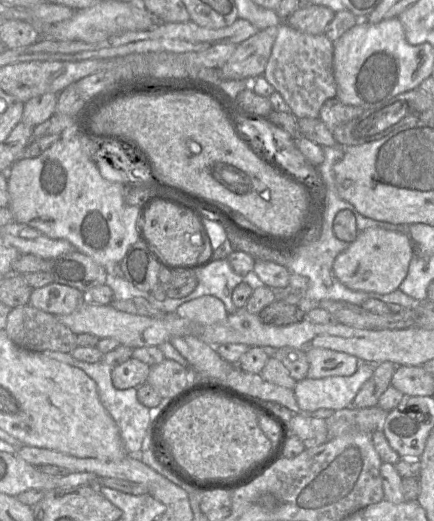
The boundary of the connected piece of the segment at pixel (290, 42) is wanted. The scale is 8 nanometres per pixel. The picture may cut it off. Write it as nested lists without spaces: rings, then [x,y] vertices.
[[[284,20],[278,25],[278,33],[263,76],[281,94],[298,119],[319,118],[322,105],[336,97],[333,53],[333,42],[325,33],[304,33],[289,26]]]

